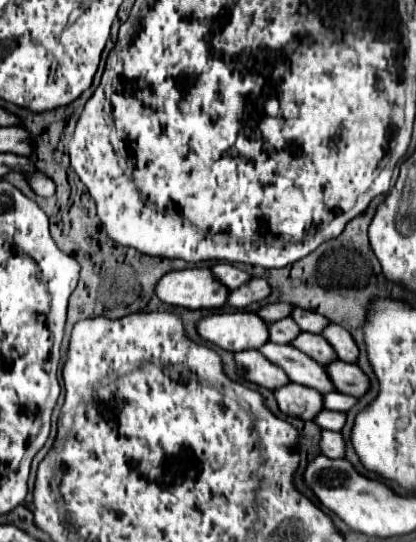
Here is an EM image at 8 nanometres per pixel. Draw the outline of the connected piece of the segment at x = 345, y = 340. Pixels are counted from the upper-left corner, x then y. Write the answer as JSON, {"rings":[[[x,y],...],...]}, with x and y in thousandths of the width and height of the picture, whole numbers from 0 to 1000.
{"rings":[[[798,596],[798,600],[788,600],[779,607],[774,618],[788,625],[788,633],[798,633],[798,640],[813,651],[813,662],[837,666],[837,670],[856,670],[861,666],[861,651],[865,651],[861,648],[861,637],[851,633],[846,618],[827,603]]]}

